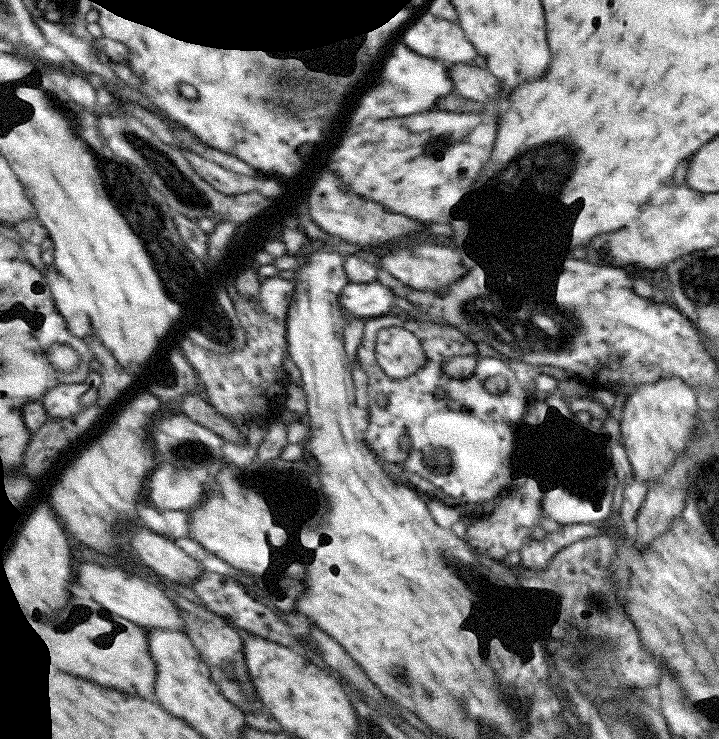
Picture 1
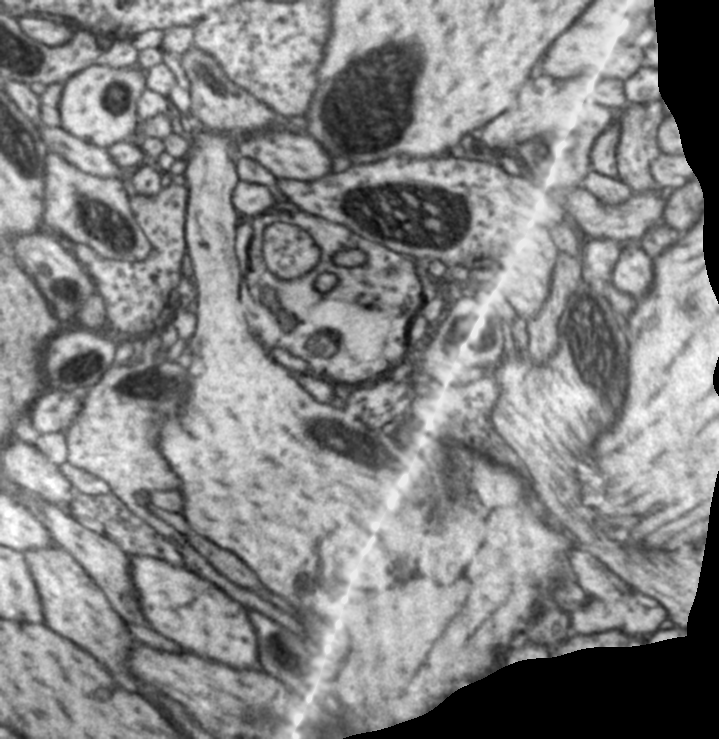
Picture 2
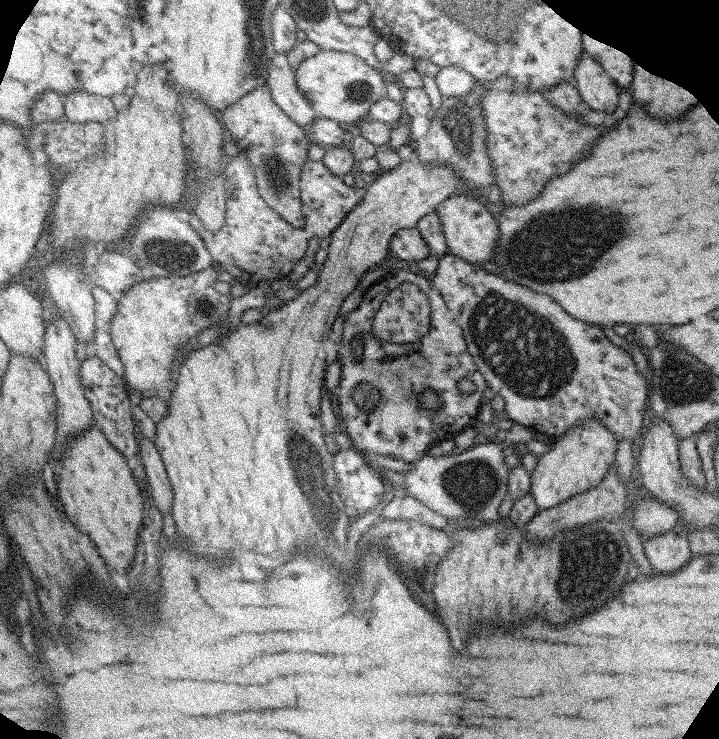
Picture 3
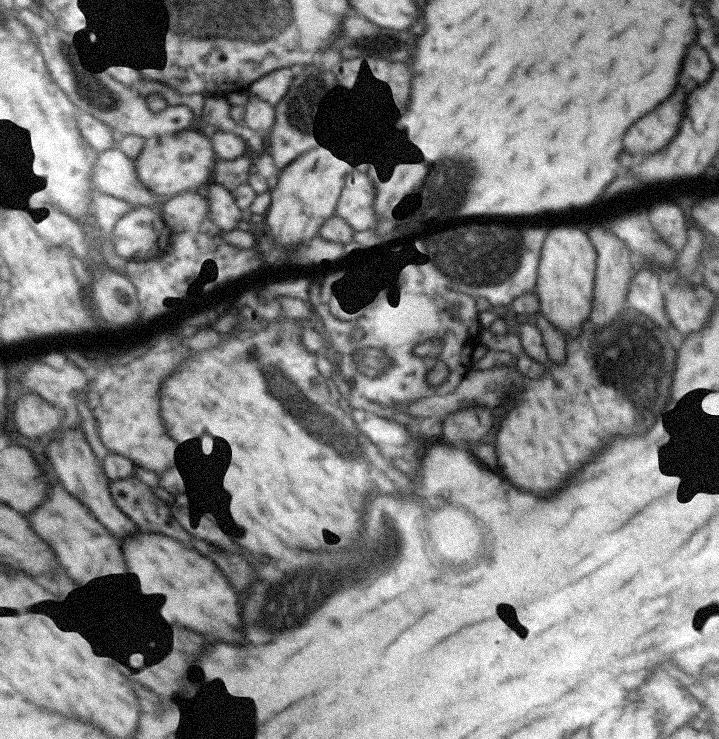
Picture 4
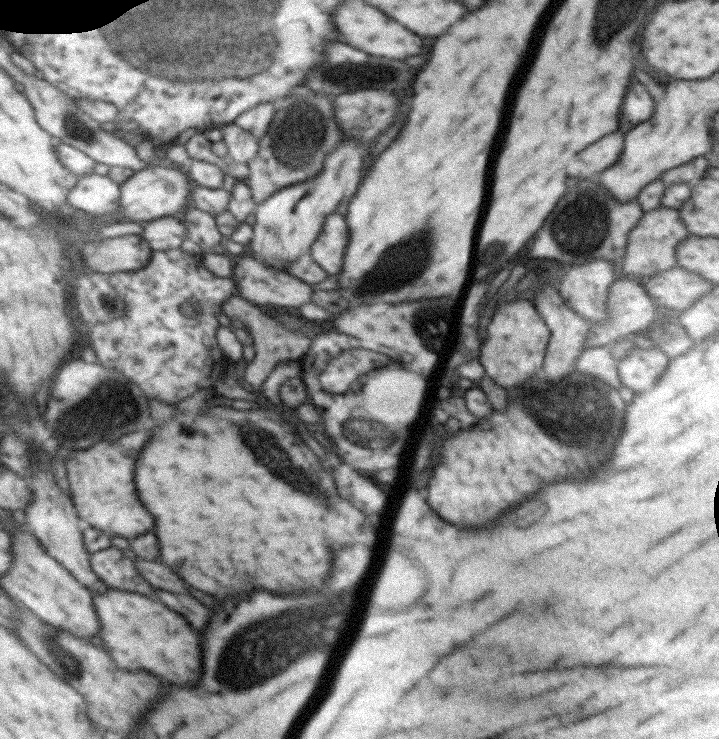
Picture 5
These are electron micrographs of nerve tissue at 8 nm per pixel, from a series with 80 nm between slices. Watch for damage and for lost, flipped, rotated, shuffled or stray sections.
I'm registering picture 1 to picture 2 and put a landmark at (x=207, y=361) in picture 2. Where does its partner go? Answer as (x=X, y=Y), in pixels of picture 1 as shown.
(x=324, y=463)

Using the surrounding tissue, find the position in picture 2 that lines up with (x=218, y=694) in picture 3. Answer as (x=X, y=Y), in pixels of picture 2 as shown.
(x=391, y=659)

